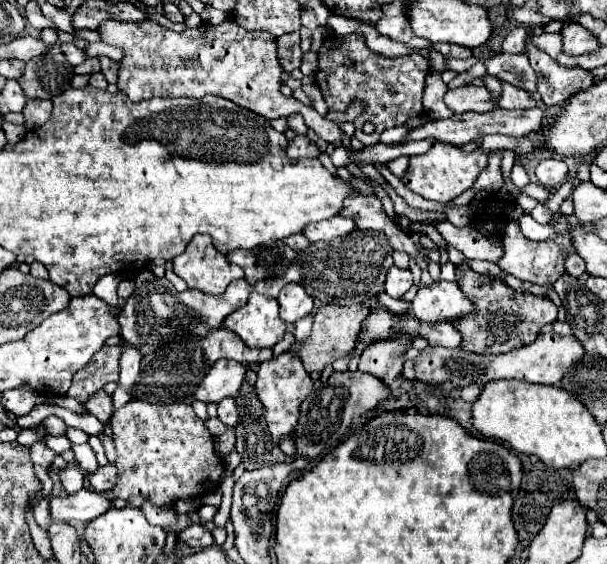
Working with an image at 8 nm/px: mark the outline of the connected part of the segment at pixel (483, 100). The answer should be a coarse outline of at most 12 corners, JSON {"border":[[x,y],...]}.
{"border":[[485,87],[447,89],[445,105],[453,113],[497,109]]}

